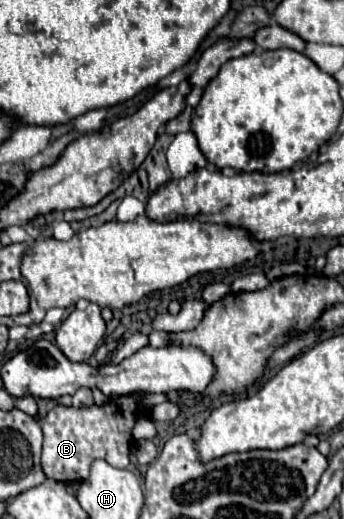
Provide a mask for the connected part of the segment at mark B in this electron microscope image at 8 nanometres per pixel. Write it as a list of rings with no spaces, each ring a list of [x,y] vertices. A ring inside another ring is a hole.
[[[119,396],[111,398],[105,406],[91,408],[73,408],[57,404],[47,412],[43,420],[43,454],[41,466],[47,478],[59,482],[75,482],[87,480],[89,468],[93,460],[105,460],[115,468],[129,466],[129,444],[131,444],[131,428],[135,424],[137,414],[137,396]]]

